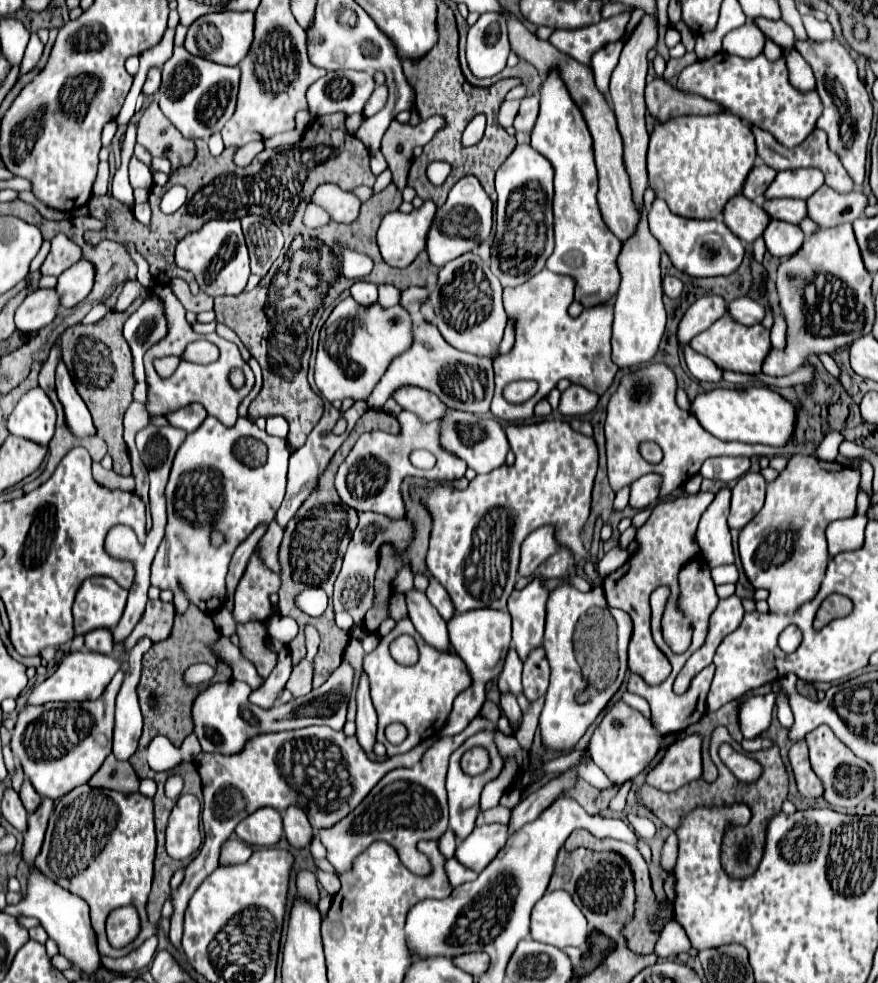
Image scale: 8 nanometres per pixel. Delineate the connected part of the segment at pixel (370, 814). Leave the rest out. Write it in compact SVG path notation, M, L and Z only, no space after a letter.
M476 716L466 726L464 732L450 736L450 738L440 738L436 742L436 746L428 748L428 752L422 756L418 766L396 768L396 770L388 772L372 788L372 792L360 802L360 806L356 810L352 810L352 814L348 814L336 826L332 826L328 830L320 830L320 840L328 850L328 862L338 870L338 874L344 874L344 870L352 870L354 858L360 856L376 840L384 840L390 846L394 846L400 860L404 862L404 866L408 866L408 870L412 870L414 874L426 874L430 870L428 864L426 864L426 868L424 868L424 864L422 866L412 864L412 850L416 848L418 840L436 840L448 828L448 804L446 804L446 790L444 790L448 758L458 746L462 746L462 742L466 738L470 738L478 732L484 732L484 730L492 730L496 748L504 760L508 760L508 758L516 760L518 768L528 766L528 756L514 736L502 734L494 722L490 722L482 716Z

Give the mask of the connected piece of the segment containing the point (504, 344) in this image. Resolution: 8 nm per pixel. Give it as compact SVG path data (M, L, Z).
M508 320L508 324L506 324L503 339L500 344L500 354L510 352L514 345L514 342L515 342L514 320Z

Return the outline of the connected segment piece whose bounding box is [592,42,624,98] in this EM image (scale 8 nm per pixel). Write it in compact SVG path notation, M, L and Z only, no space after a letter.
M614 42L614 44L608 44L604 46L602 50L598 50L594 56L592 56L592 72L594 72L594 80L596 80L596 86L600 88L600 92L610 98L610 74L614 70L614 66L618 64L618 56L620 56L620 50L622 50L622 42Z

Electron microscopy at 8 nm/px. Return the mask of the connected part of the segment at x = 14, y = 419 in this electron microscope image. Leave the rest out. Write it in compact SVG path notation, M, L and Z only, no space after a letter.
M32 388L28 390L20 402L16 404L14 412L8 416L8 430L10 434L30 438L42 446L48 446L54 434L56 410L46 396L44 390Z

